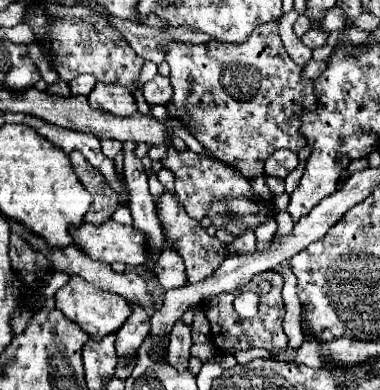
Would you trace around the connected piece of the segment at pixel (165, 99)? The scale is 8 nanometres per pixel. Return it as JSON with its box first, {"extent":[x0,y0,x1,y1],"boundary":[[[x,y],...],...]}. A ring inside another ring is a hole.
{"extent":[142,74,172,106],"boundary":[[[156,74],[150,82],[146,82],[142,86],[142,94],[144,94],[144,100],[148,102],[148,106],[154,106],[154,104],[166,106],[172,98],[172,84],[168,78]]]}

